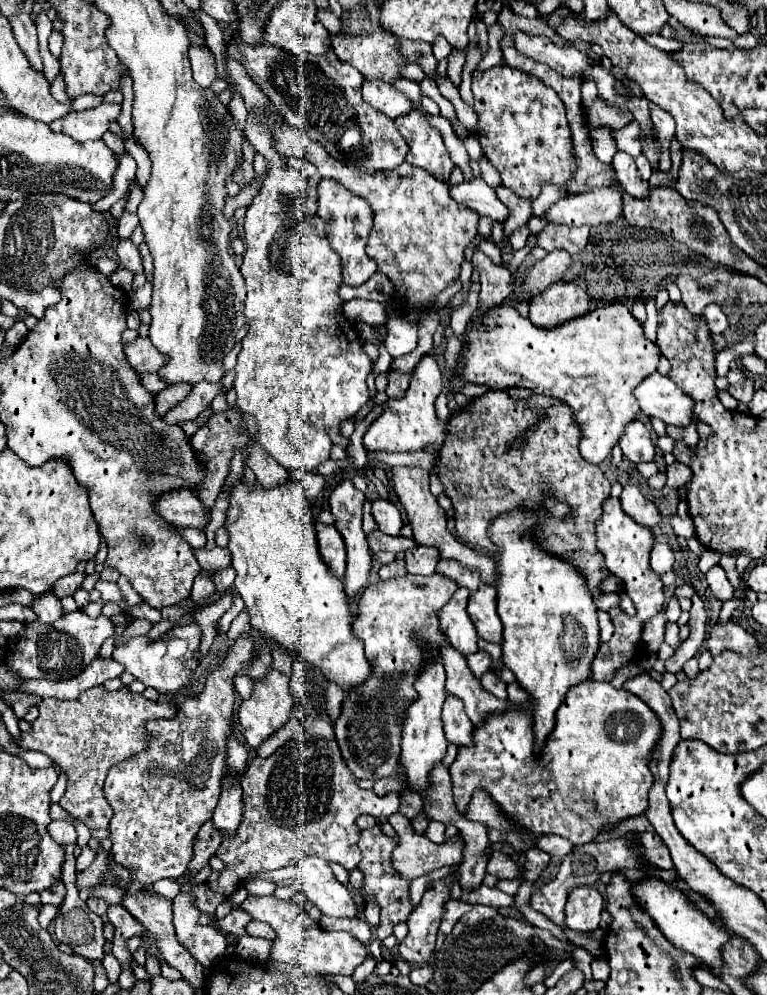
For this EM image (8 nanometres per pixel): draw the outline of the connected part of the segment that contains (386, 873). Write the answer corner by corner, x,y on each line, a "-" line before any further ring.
379,825
361,831
358,847
362,850
362,862
360,870
364,872
364,888
362,896
368,900
368,896
374,896
380,904
380,926
376,928
376,938
384,940
392,934
392,928
398,922
404,922
408,914
412,912
412,904
408,900
408,882
392,868
390,856
396,848
396,842
384,834

